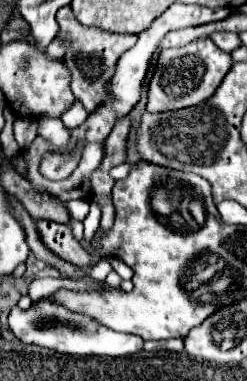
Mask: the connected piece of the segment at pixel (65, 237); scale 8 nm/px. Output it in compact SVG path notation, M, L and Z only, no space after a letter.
M38 221L38 231L40 231L44 245L48 245L48 249L52 249L58 257L62 257L82 269L92 267L96 263L94 255L72 237L70 225L54 223L54 221Z

